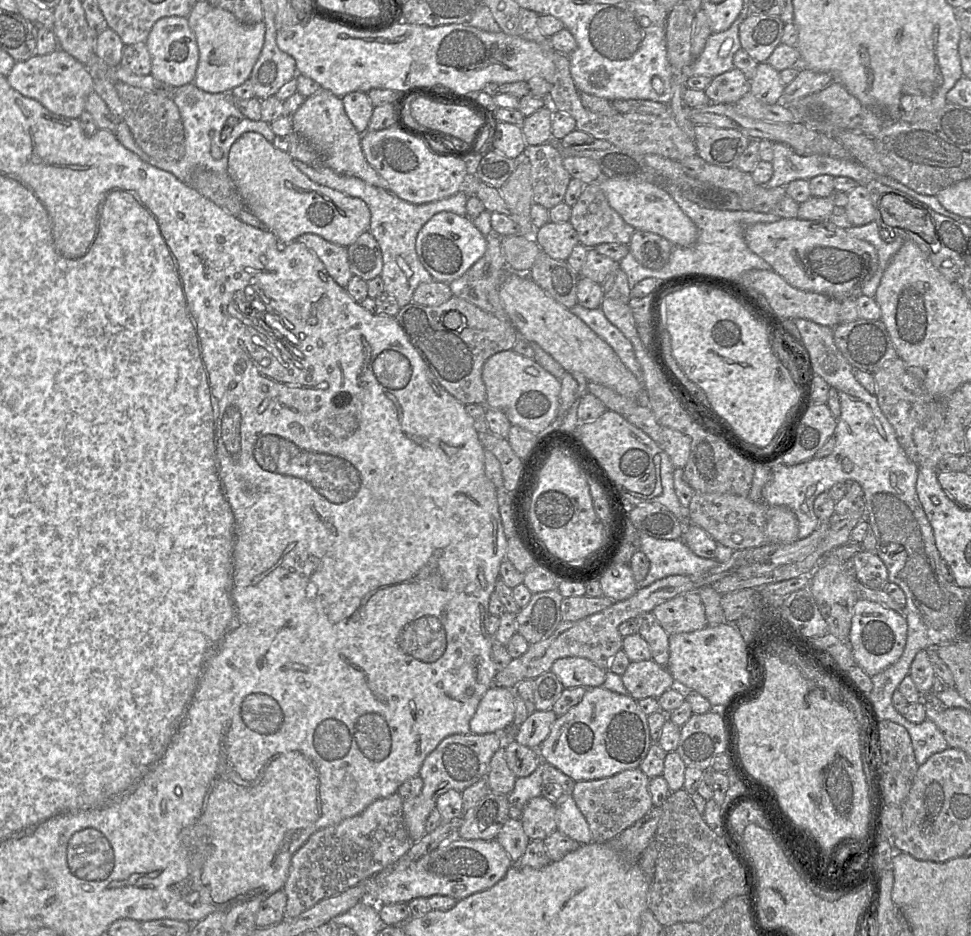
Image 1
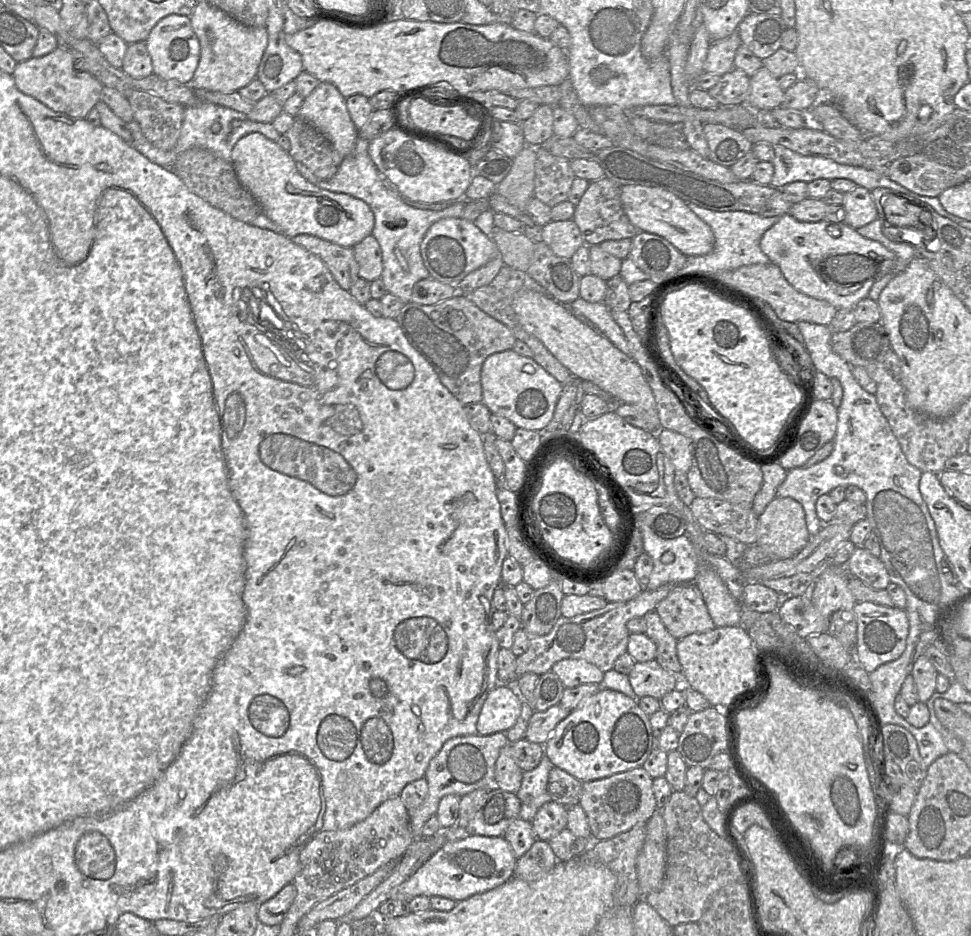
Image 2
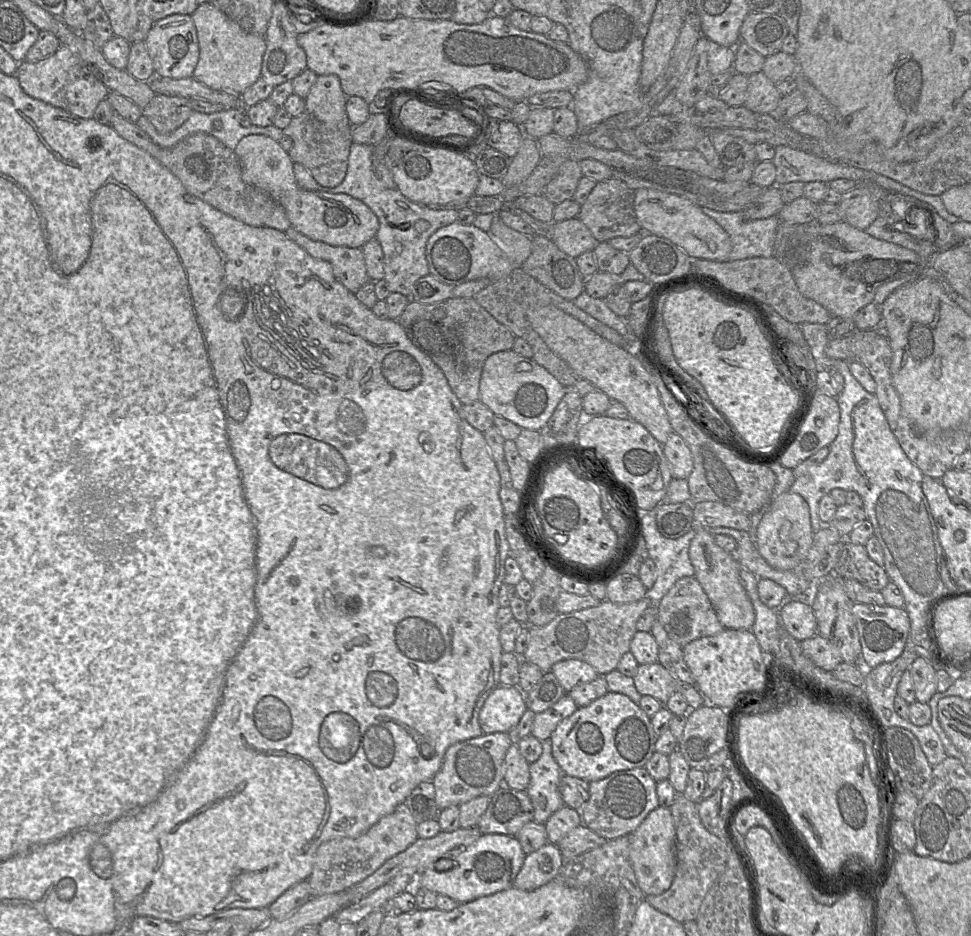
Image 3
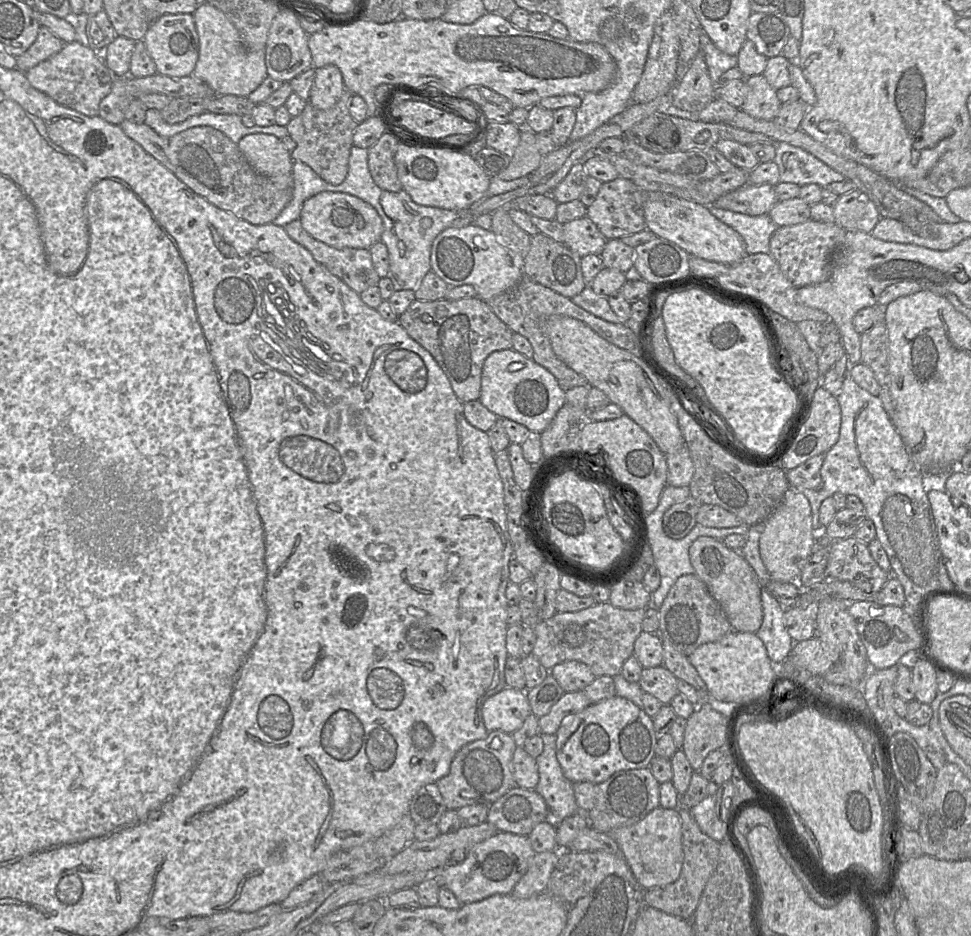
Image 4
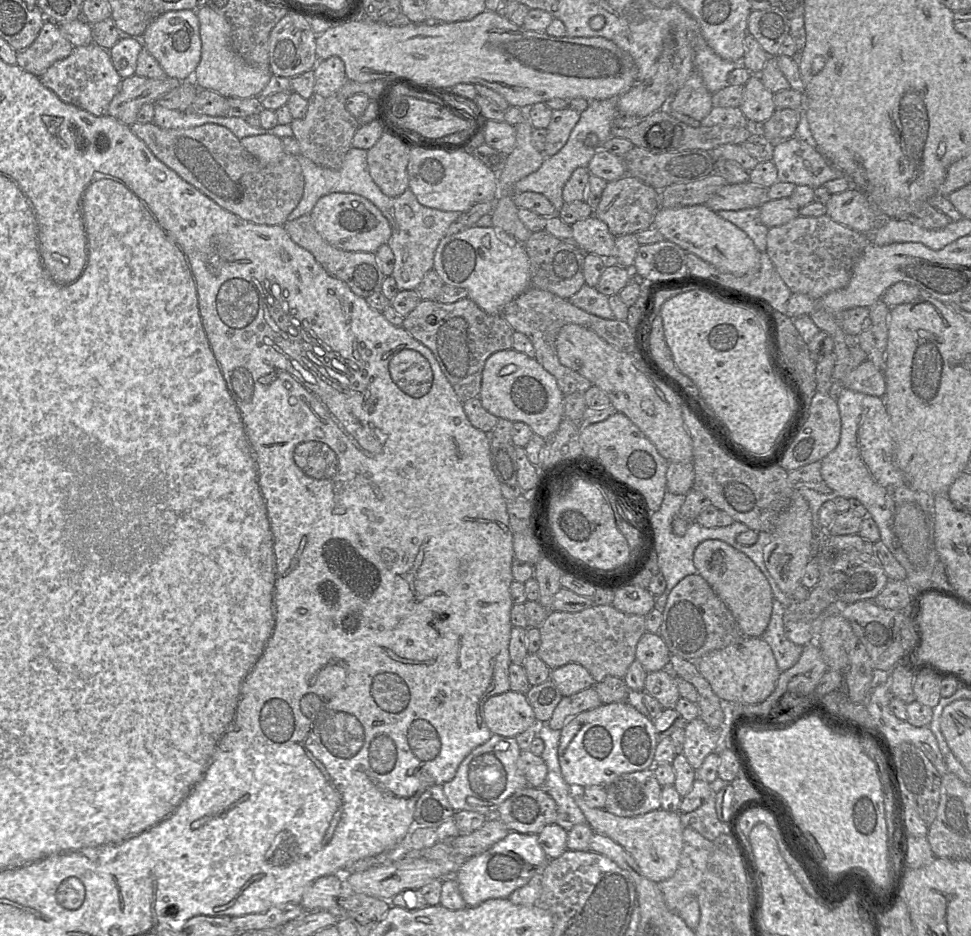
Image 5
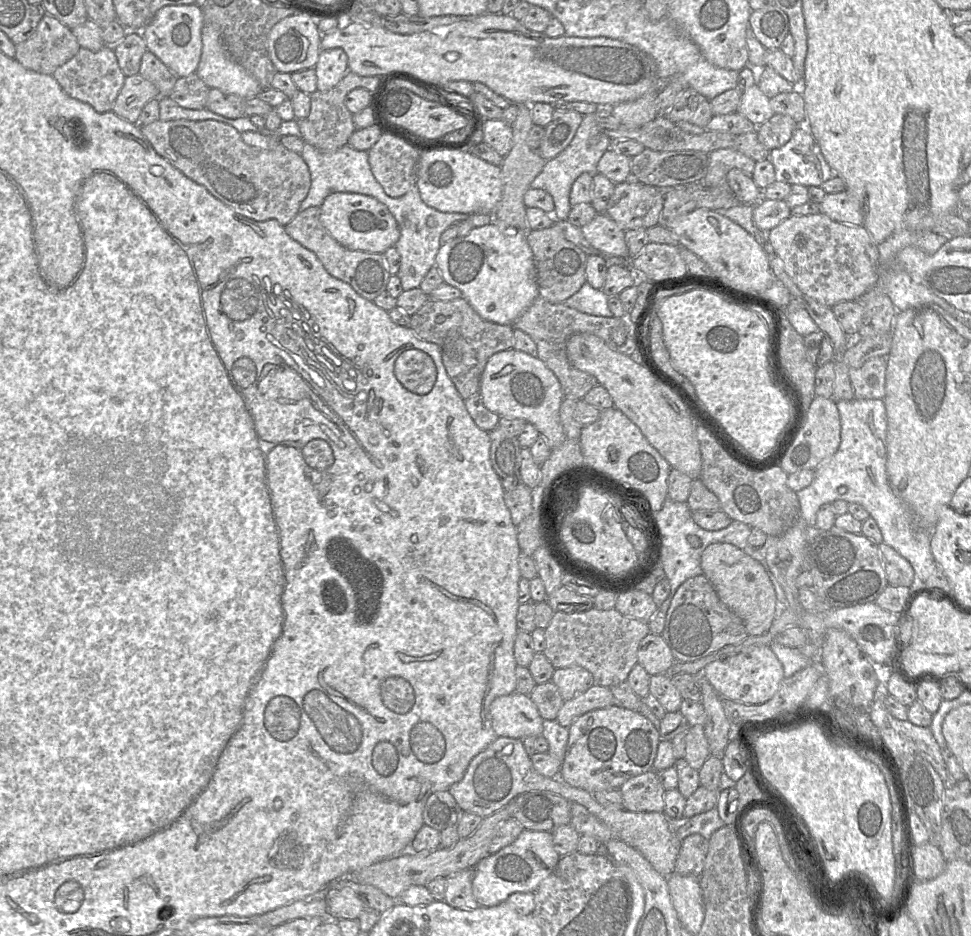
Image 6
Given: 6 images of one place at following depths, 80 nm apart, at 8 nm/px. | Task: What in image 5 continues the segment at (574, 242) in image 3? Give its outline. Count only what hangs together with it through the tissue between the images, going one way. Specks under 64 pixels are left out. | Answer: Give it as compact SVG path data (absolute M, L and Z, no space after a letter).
M594 215L571 225L573 237L584 253L591 253L606 259L606 267L616 265L614 246L616 237L607 225Z

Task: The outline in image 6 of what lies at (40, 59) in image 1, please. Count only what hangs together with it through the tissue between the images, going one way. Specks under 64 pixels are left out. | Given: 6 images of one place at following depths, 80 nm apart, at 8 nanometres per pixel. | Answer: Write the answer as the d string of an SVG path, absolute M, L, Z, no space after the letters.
M106 46L98 51L80 47L77 54L59 66L52 76L67 95L89 104L99 113L112 111L126 77L118 65L113 48Z

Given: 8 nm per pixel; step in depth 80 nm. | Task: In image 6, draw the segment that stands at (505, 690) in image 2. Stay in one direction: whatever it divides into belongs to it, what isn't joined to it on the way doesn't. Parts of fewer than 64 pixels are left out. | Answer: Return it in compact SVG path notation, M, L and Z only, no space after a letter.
M513 692L495 698L489 707L495 733L501 737L524 739L541 736L544 719L529 695Z

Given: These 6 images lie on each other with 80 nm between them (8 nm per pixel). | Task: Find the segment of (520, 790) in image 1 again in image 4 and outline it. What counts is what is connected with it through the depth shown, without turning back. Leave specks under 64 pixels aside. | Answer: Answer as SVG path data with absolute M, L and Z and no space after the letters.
M555 734L539 735L542 738L544 747L543 752L537 758L535 758L539 773L539 781L535 791L544 798L547 805L545 822L553 825L556 828L565 818L574 815L580 810L575 800L573 783L564 776L556 756Z

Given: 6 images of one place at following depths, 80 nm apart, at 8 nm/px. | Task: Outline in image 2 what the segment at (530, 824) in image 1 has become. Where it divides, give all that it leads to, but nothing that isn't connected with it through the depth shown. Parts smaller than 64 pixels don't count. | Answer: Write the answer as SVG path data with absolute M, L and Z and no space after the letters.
M555 801L545 803L532 820L532 826L538 840L550 841L567 828L568 807Z

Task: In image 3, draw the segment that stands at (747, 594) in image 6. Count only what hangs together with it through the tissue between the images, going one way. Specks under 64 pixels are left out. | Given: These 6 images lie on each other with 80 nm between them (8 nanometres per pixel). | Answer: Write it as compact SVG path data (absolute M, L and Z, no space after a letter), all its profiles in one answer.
M696 522L696 534L689 547L689 558L694 567L694 577L708 596L719 622L725 629L750 630L755 622L753 605L740 583L742 565L733 556L717 546L705 527Z

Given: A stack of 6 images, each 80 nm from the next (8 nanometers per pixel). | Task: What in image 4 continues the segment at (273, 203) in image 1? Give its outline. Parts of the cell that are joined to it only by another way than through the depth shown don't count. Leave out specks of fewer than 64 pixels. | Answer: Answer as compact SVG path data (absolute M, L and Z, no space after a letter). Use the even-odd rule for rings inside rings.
M253 133L242 137L237 145L258 173L269 177L292 174L294 161L280 138ZM320 192L304 201L299 220L314 239L334 248L369 249L381 241L383 221L376 209L362 199L342 192Z

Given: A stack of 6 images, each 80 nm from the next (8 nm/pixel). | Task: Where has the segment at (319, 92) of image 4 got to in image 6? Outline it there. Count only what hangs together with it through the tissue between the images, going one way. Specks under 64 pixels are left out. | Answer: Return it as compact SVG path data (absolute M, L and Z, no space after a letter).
M341 48L321 50L314 69L317 76L317 90L328 91L349 71L347 54Z

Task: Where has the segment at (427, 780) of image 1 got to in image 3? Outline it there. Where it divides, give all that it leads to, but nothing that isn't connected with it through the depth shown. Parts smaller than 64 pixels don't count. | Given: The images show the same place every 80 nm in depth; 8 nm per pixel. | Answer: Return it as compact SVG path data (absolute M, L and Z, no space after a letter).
M496 732L451 745L445 753L440 770L432 779L435 787L435 801L439 809L459 806L478 796L491 796L502 787L505 756L511 744L508 733Z

